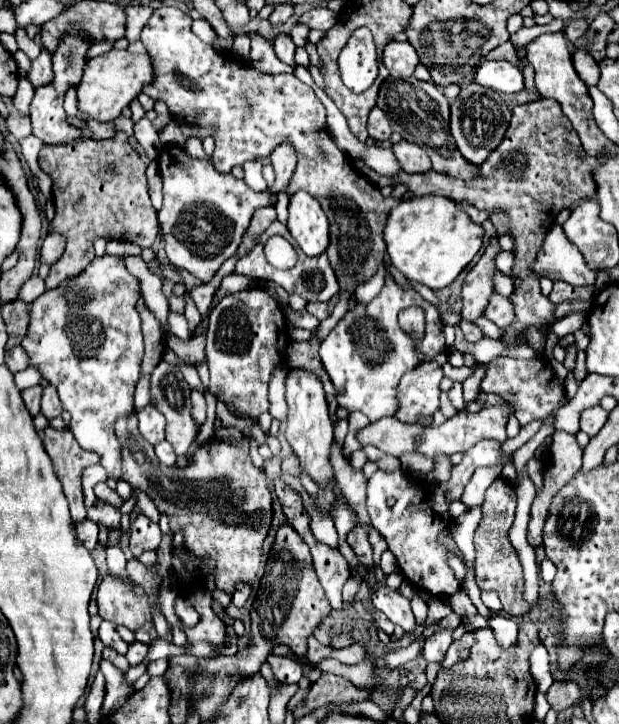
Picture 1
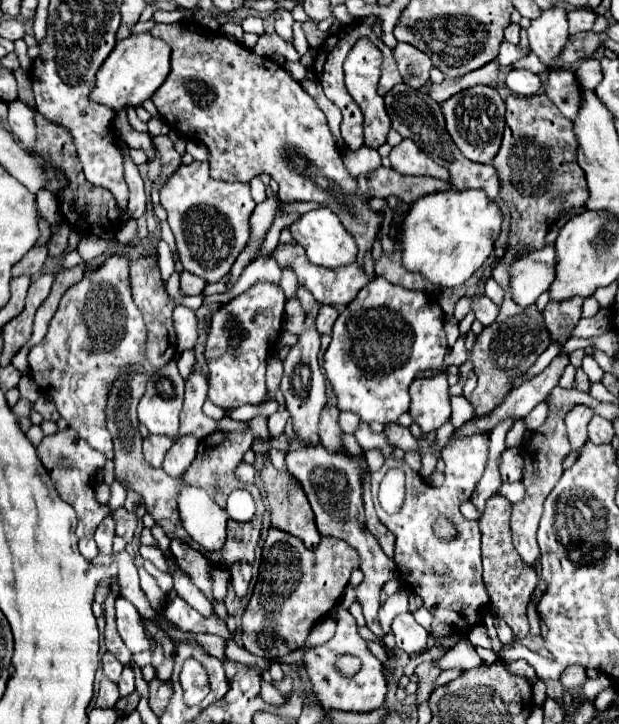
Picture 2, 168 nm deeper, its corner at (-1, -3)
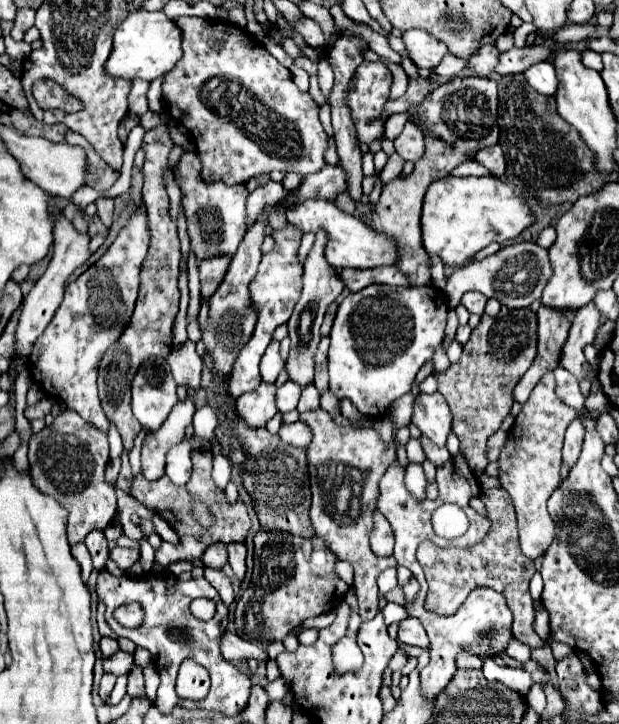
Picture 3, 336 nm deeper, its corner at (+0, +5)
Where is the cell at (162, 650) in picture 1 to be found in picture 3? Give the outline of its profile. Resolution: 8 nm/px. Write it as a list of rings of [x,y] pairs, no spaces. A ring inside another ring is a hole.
[[[119,650],[115,656],[103,660],[105,672],[111,672],[111,674],[115,674],[115,676],[119,676],[119,674],[129,674],[129,672],[131,672],[131,666],[135,666],[133,654],[127,654],[127,652],[121,652],[121,650]]]

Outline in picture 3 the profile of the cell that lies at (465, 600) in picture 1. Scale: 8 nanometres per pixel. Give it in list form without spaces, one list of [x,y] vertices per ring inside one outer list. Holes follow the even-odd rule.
[[[483,490],[479,496],[487,508],[487,518],[491,522],[489,534],[471,550],[449,547],[439,548],[433,542],[423,542],[417,550],[417,560],[425,570],[429,592],[427,592],[427,608],[437,614],[453,614],[461,604],[463,598],[475,588],[475,586],[491,586],[499,594],[505,596],[507,606],[513,612],[513,636],[521,640],[523,644],[535,648],[541,646],[541,638],[533,632],[533,598],[529,594],[529,580],[535,574],[533,560],[525,558],[519,550],[517,542],[517,522],[515,522],[515,510],[511,504],[511,498],[505,490]]]

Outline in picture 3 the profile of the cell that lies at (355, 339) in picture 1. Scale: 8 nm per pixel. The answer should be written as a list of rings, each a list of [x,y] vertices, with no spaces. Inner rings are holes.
[[[371,284],[359,292],[347,294],[339,304],[329,346],[329,390],[341,400],[349,398],[365,416],[381,418],[389,406],[411,390],[417,370],[423,362],[433,358],[435,348],[445,338],[447,322],[447,302],[445,294],[433,286],[387,286]]]

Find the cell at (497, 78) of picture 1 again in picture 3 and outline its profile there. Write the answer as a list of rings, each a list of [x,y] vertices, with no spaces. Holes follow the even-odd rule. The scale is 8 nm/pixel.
[[[539,62],[535,66],[529,66],[523,76],[527,78],[527,84],[537,90],[539,94],[553,96],[557,90],[557,78],[555,78],[555,68],[549,62]]]

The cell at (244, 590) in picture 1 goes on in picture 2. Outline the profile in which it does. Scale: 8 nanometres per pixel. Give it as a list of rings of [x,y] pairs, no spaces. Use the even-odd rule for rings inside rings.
[[[236,562],[232,566],[232,588],[238,598],[242,598],[246,594],[248,584],[250,584],[250,564]]]

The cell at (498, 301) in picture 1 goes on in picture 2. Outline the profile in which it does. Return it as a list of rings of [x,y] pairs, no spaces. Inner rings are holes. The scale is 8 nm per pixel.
[[[480,296],[480,298],[472,298],[472,312],[482,326],[490,326],[498,316],[498,306],[490,298]]]

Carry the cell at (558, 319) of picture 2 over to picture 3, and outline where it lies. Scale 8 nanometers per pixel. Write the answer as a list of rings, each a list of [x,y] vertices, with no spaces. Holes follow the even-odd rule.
[[[541,306],[537,310],[539,352],[537,352],[535,362],[527,370],[527,374],[523,374],[523,378],[515,386],[513,396],[517,402],[523,404],[529,398],[533,386],[539,382],[539,378],[545,372],[557,368],[561,346],[567,340],[567,332],[569,332],[569,326],[571,326],[575,314],[577,314],[577,310],[563,310],[563,314],[559,314],[559,310],[551,310],[549,306]]]

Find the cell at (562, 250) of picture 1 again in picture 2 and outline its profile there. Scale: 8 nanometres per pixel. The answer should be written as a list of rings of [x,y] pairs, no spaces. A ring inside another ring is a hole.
[[[554,246],[532,250],[510,264],[510,296],[520,306],[530,306],[554,282]]]

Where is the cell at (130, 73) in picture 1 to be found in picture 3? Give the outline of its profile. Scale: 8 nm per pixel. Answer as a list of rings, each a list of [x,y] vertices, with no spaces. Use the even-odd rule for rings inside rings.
[[[139,10],[131,12],[115,30],[113,52],[105,64],[105,70],[111,74],[111,78],[141,78],[145,82],[151,82],[173,70],[181,54],[181,32],[173,20],[169,20],[163,12]]]

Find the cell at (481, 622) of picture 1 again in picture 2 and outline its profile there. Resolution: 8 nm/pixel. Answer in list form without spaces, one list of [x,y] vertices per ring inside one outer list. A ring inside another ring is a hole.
[[[464,638],[460,644],[456,644],[452,650],[448,650],[440,660],[438,660],[438,668],[440,670],[448,670],[448,668],[462,668],[462,670],[468,670],[468,668],[478,668],[486,664],[478,654],[476,650],[468,644],[468,640]]]

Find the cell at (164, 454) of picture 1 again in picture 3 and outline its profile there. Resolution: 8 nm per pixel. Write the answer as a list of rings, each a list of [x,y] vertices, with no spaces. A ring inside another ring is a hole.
[[[187,438],[179,442],[179,446],[173,446],[167,452],[165,474],[177,486],[185,486],[189,482],[189,476],[191,476],[191,458],[189,456],[191,456],[191,440]]]

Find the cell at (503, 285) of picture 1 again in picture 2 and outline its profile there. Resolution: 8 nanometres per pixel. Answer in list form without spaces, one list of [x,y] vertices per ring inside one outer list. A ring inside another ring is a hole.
[[[490,278],[488,282],[486,282],[486,296],[494,302],[494,304],[502,304],[502,300],[504,300],[504,290],[500,288],[500,284],[498,282],[494,282],[494,278]]]

